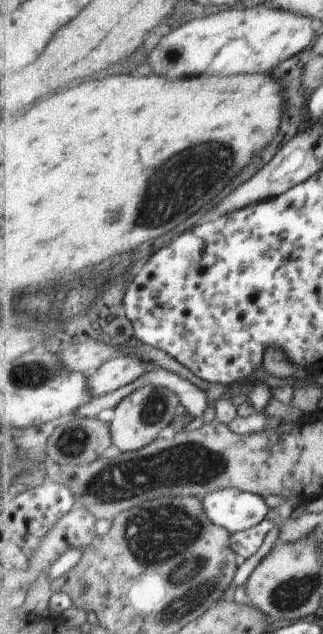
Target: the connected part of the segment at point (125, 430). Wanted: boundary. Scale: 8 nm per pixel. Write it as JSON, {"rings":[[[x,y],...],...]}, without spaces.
{"rings":[[[149,385],[135,389],[114,408],[114,418],[110,423],[112,441],[123,453],[141,450],[151,444],[161,430],[172,426],[180,409],[180,396],[170,388]]]}

